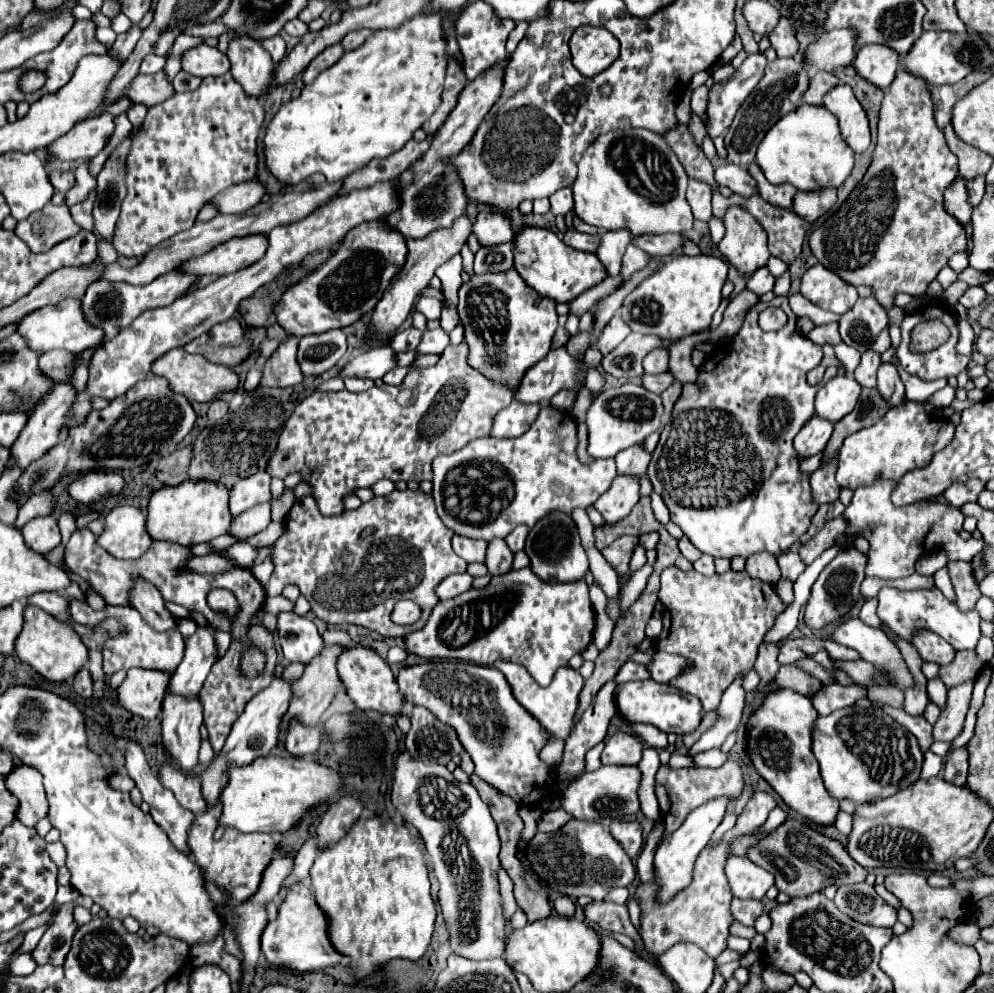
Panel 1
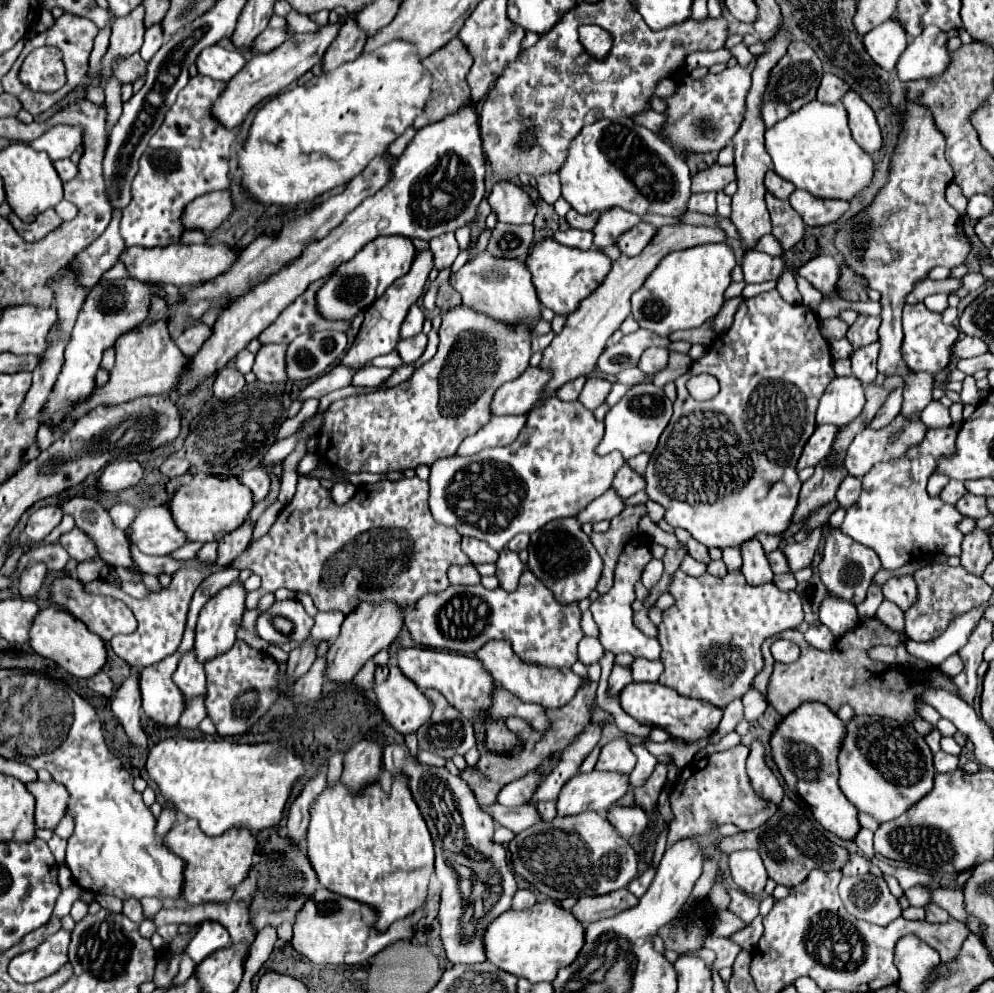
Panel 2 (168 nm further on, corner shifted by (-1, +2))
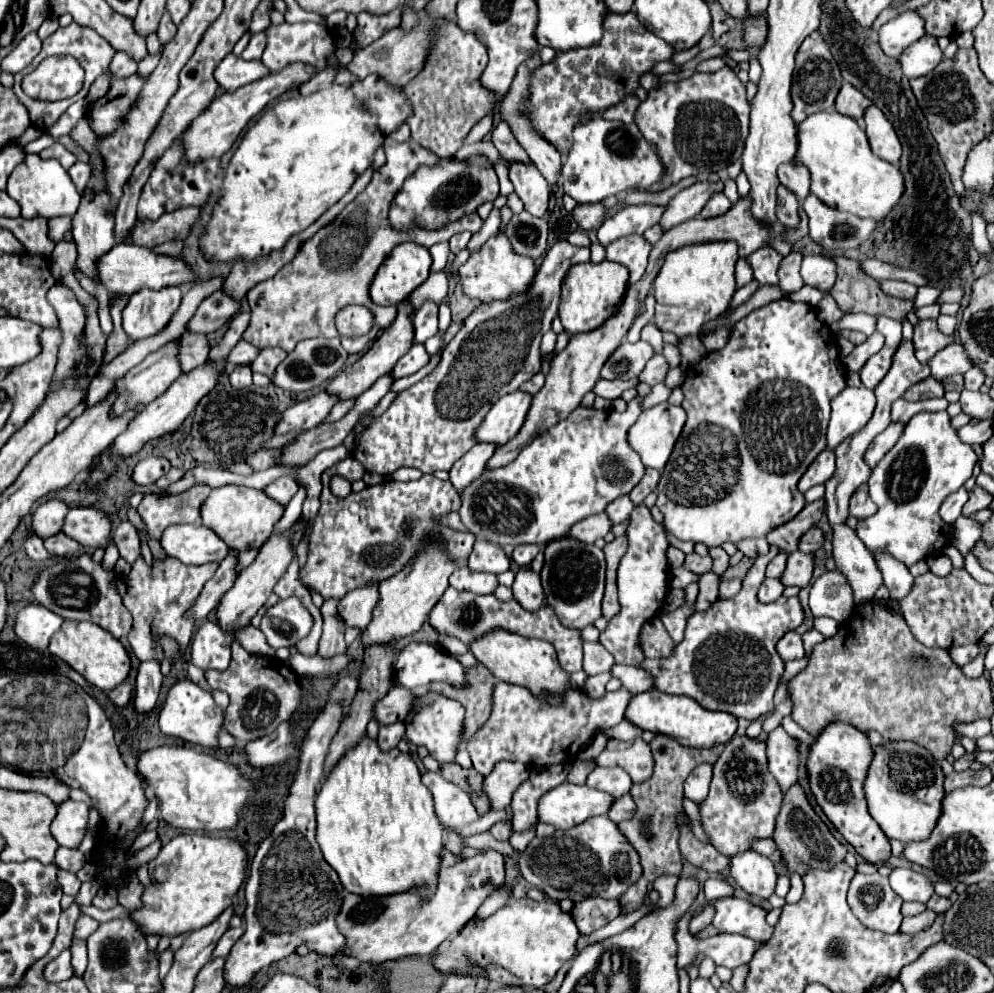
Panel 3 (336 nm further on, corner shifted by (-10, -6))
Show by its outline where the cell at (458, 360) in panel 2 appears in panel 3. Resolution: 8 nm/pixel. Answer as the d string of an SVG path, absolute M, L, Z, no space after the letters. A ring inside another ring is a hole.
M556 242L544 256L540 268L536 270L534 280L530 282L530 288L522 292L522 296L510 296L510 300L494 300L480 304L476 308L476 316L482 316L484 322L478 320L478 326L482 328L480 334L474 338L474 312L466 318L464 328L456 334L456 338L446 346L440 364L436 370L432 370L426 378L422 378L418 384L410 386L408 390L402 390L396 400L390 404L390 408L378 418L358 440L356 450L352 456L368 470L374 474L392 474L394 470L402 466L418 468L424 474L432 474L436 470L450 470L454 460L462 458L472 446L474 446L474 430L476 426L484 420L486 412L494 406L494 402L520 388L526 380L530 380L536 372L540 372L540 340L542 332L550 328L550 322L558 314L558 300L560 300L560 290L562 282L566 278L566 270L570 270L574 264L588 262L590 260L590 248L578 248L572 246L570 242ZM528 328L528 330L526 330ZM532 328L532 330L530 330ZM474 344L480 344L482 348L474 354ZM474 366L484 366L484 368L474 368Z

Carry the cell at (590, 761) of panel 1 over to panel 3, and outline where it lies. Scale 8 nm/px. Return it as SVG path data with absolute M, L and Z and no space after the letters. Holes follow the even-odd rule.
M642 738L636 739L630 748L622 750L622 752L604 750L596 758L596 762L601 767L620 766L620 768L624 768L634 782L648 780L652 776L652 766L654 766L650 746Z

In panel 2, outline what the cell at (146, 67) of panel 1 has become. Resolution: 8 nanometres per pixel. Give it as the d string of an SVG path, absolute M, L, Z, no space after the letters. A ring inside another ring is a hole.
M157 24L157 26L151 26L151 28L145 32L145 40L143 40L143 46L141 46L141 50L139 50L141 58L143 58L145 62L149 62L149 60L153 58L153 54L161 48L161 44L163 44L161 26L159 26L159 24Z

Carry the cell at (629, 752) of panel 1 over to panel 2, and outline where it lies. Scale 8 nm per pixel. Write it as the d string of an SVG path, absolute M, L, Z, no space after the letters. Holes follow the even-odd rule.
M615 738L607 742L601 748L601 756L597 760L595 770L605 770L605 772L623 772L629 774L637 762L637 756L633 756L631 744L625 738Z

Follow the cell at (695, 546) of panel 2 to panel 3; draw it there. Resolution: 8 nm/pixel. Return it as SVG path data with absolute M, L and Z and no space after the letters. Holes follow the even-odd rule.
M710 548L710 556L714 558L714 566L712 566L714 574L722 574L730 566L730 556L722 548Z

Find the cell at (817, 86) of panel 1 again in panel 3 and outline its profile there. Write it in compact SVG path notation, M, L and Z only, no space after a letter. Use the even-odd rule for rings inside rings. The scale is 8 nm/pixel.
M844 84L844 86L840 88L840 92L838 92L838 98L836 98L836 110L838 110L840 114L846 114L846 116L854 118L854 120L862 120L866 108L868 108L870 104L872 104L872 102L870 102L866 96L862 96L862 92L858 92L858 90L856 90L854 86L850 86L850 84Z

